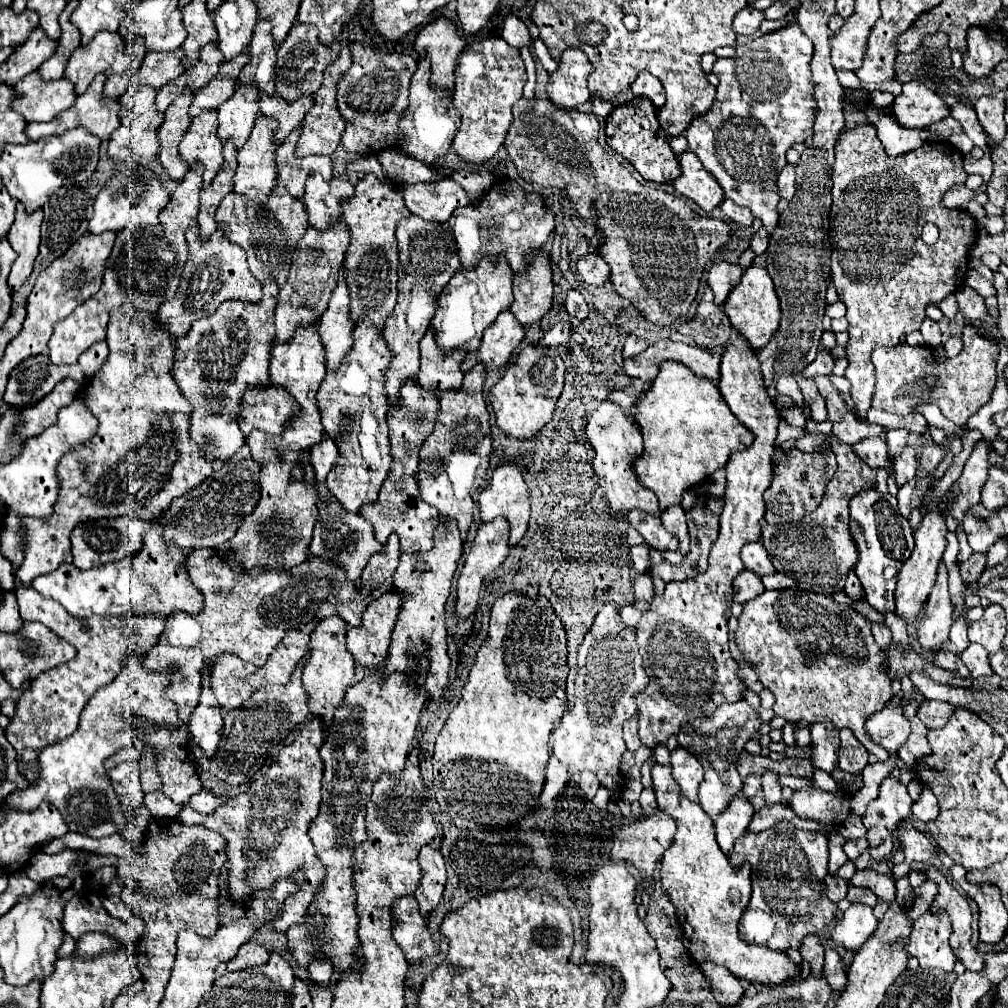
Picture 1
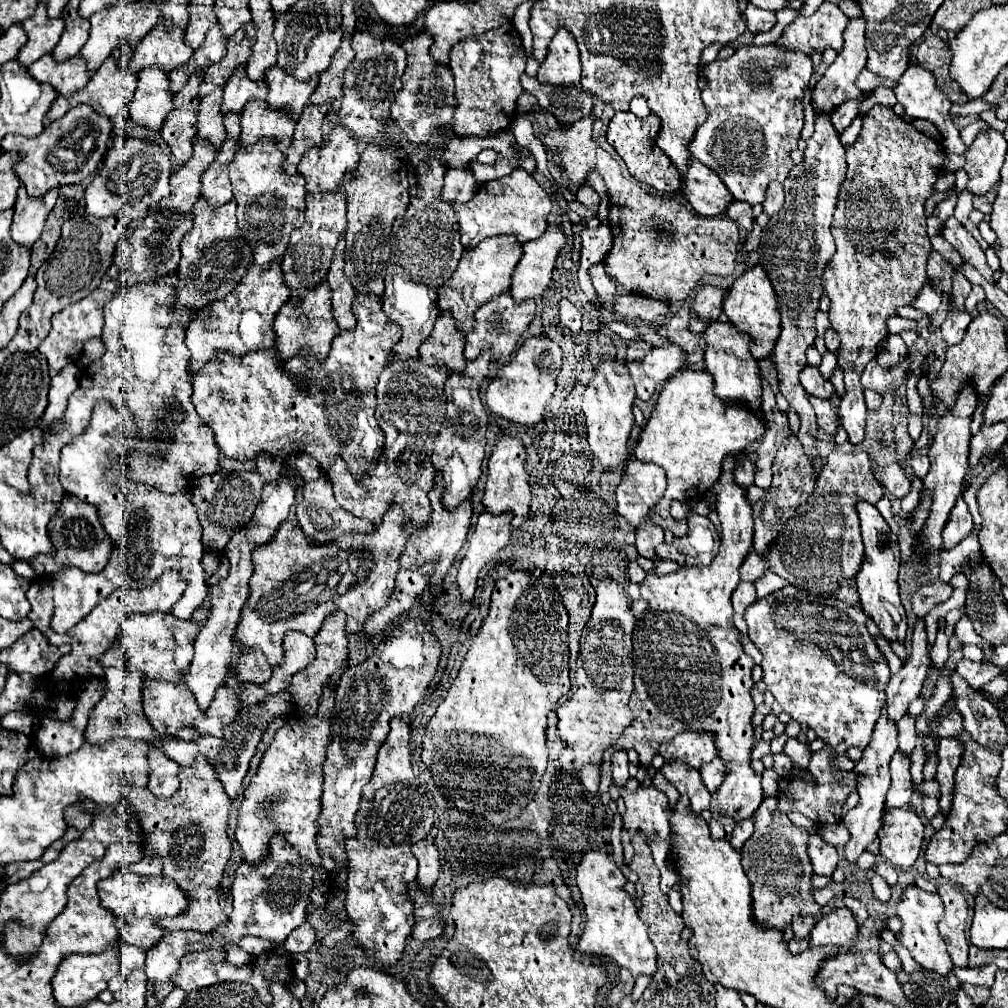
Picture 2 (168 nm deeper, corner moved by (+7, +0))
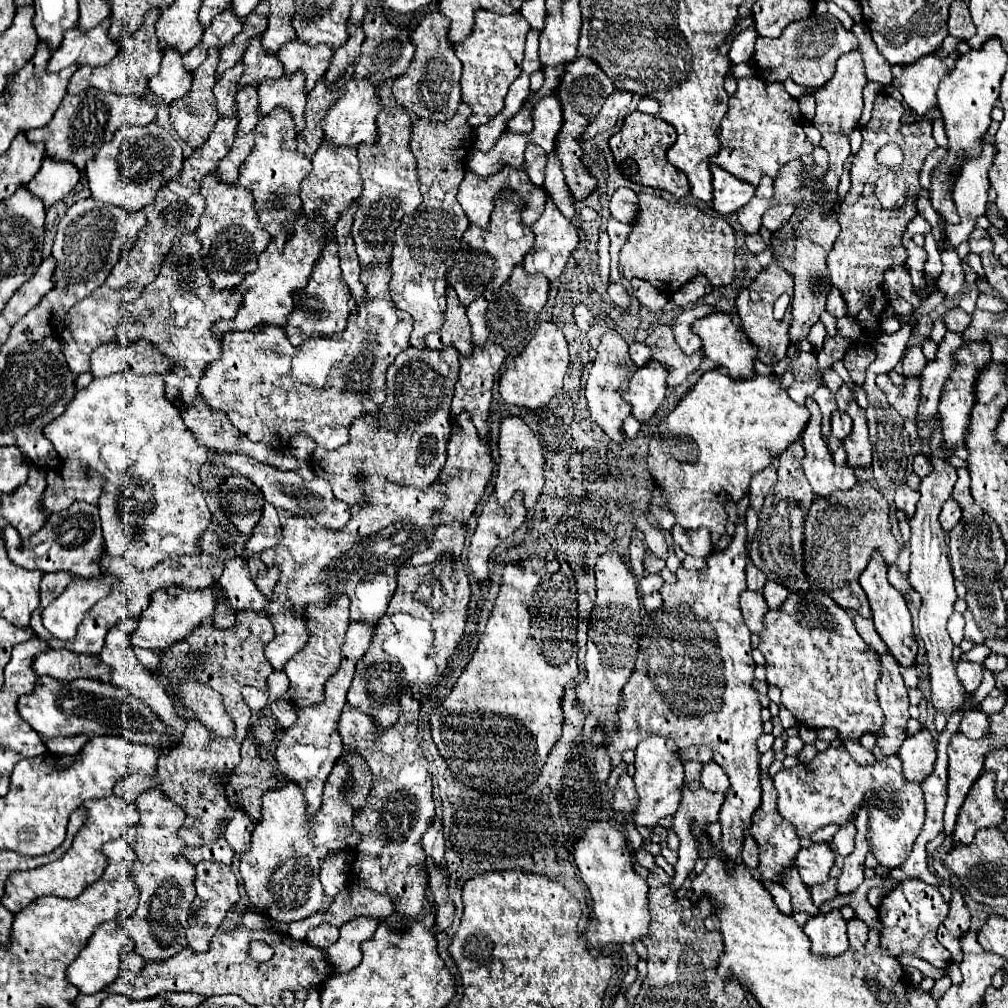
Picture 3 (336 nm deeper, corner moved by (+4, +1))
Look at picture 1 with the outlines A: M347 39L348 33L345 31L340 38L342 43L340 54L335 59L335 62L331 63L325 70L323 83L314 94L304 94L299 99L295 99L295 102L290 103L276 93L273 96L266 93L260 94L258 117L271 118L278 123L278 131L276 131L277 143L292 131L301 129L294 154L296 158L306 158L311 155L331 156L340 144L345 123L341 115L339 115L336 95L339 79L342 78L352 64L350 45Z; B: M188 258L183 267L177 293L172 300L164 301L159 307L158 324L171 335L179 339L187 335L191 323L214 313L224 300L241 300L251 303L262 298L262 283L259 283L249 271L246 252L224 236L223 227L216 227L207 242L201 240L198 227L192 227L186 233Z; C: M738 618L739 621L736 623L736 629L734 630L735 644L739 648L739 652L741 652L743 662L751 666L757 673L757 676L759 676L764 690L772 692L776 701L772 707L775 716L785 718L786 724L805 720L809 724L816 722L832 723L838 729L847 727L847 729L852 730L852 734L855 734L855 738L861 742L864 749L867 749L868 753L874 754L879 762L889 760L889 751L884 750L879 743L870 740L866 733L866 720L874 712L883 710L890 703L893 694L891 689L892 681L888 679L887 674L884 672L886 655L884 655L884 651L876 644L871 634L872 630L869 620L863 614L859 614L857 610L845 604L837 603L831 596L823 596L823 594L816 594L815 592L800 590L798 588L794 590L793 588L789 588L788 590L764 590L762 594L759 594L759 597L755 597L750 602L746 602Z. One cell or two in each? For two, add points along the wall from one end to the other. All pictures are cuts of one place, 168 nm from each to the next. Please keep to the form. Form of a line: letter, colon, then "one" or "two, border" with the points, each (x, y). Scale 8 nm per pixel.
A: two, border (312, 94), (312, 105), (302, 119), (300, 128)
B: one
C: one

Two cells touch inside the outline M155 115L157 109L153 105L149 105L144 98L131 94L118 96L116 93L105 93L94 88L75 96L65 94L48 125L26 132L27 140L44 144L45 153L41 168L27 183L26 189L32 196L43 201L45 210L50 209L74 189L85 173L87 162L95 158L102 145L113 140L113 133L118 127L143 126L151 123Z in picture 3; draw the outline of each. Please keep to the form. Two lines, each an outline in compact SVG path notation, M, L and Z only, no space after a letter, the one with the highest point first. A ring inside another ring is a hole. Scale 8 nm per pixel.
M89 88L75 96L65 94L51 122L43 128L27 131L26 136L32 143L44 144L44 153L48 160L73 164L83 176L87 162L95 158L102 145L113 140L113 133L118 127L143 126L151 123L155 115L157 109L142 97L131 94L118 96L116 93Z
M45 157L39 171L27 183L26 189L32 196L43 201L45 210L48 210L54 203L66 197L81 179L80 171L75 165Z

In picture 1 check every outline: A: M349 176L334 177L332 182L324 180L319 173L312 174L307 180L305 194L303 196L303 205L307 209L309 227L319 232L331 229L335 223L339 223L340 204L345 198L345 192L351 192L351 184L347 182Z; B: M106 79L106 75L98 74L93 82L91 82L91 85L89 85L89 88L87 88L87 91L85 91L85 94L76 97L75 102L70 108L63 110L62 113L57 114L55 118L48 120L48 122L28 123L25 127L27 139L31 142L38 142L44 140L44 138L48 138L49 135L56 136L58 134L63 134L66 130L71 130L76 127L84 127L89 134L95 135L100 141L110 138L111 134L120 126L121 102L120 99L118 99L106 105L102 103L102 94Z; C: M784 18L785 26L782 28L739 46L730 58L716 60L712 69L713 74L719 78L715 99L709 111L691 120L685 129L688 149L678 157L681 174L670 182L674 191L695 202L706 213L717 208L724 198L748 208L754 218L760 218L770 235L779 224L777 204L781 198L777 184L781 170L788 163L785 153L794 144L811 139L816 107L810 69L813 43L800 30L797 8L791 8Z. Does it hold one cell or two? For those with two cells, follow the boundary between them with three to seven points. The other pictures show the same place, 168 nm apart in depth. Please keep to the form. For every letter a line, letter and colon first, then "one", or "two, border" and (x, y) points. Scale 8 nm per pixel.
A: one
B: one
C: two, border (688, 149), (716, 181), (724, 197)

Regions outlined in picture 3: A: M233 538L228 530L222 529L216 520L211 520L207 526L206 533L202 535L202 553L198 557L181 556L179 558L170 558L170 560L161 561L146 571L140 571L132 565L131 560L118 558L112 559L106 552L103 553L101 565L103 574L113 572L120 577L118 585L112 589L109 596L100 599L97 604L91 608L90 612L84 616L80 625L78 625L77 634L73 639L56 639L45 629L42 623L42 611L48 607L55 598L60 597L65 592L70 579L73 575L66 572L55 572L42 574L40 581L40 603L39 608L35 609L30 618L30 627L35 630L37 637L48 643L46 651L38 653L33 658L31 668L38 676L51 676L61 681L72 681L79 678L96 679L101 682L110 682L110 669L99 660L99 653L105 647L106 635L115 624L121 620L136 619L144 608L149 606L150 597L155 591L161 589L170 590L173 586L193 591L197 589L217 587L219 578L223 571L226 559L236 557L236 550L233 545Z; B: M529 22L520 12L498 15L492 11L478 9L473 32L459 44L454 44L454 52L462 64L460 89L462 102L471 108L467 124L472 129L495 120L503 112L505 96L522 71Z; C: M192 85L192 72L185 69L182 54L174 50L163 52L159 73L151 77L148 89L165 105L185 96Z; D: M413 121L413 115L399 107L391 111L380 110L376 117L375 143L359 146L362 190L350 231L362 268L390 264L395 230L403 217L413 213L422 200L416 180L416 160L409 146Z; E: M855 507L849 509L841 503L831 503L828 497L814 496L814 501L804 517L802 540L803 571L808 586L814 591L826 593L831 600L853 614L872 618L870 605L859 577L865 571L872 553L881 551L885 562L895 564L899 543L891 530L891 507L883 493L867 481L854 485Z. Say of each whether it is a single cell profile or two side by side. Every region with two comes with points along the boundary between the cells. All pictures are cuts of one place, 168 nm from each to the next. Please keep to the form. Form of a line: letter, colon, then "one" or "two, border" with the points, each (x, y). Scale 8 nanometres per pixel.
A: two, border (50, 648), (69, 648), (87, 655), (95, 654), (97, 656)
B: one
C: one
D: one
E: one

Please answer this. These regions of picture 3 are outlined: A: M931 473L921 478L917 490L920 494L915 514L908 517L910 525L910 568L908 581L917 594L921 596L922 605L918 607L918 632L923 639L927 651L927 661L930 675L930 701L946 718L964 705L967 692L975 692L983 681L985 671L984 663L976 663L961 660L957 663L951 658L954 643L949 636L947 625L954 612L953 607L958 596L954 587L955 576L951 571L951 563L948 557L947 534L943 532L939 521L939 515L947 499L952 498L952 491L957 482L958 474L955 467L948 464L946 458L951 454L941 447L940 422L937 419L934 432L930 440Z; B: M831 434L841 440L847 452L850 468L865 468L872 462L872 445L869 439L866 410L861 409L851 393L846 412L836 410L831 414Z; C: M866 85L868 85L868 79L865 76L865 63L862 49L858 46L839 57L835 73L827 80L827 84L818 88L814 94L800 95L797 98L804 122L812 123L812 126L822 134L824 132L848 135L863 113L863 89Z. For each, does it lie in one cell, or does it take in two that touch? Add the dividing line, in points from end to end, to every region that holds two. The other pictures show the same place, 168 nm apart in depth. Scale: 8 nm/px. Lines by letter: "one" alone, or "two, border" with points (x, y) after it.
A: two, border (956, 663), (956, 677), (967, 691)
B: two, border (846, 411), (852, 420), (852, 429), (842, 441)
C: two, border (813, 94), (816, 108), (812, 122)

